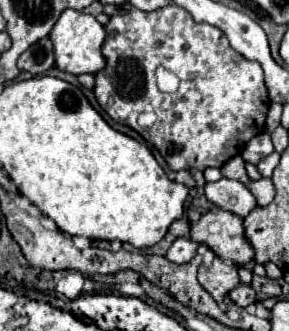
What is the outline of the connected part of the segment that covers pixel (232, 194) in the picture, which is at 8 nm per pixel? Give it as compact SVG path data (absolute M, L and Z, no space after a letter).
M220 178L218 182L208 182L206 198L214 206L228 210L240 218L246 218L252 212L252 208L256 206L256 198L252 196L252 192L242 182L230 180L230 178Z

